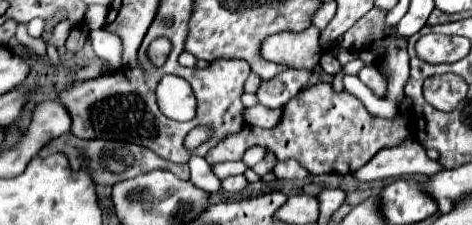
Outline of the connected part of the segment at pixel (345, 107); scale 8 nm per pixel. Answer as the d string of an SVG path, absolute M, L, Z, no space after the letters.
M316 84L310 90L302 90L300 94L296 94L296 98L292 98L284 106L282 120L276 128L264 130L248 126L244 128L244 132L228 136L228 140L222 140L220 146L211 148L205 160L211 166L226 161L241 161L250 146L260 144L264 148L270 148L278 160L297 160L311 174L350 174L362 168L380 148L398 144L408 134L410 128L406 118L390 122L370 116L370 112L366 112L364 104L356 96L348 92L336 94L332 92L330 84Z

